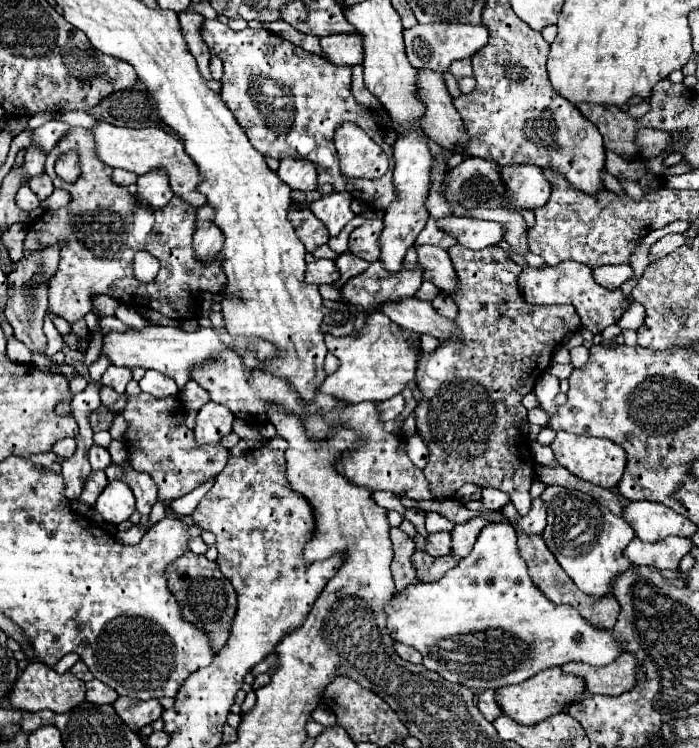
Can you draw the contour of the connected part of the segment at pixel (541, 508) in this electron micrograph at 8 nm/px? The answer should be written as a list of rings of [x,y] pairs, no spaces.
[[[535,498],[529,514],[519,520],[517,528],[523,530],[525,534],[541,534],[545,530],[545,518],[547,518],[545,502],[541,498]]]

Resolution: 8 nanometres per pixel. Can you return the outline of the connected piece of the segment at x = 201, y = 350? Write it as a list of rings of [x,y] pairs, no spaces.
[[[145,326],[141,330],[127,330],[127,332],[109,332],[103,336],[101,354],[109,358],[113,366],[125,366],[125,368],[145,368],[145,370],[157,370],[167,376],[171,376],[179,390],[185,388],[189,382],[189,370],[197,364],[203,364],[205,360],[215,358],[221,350],[227,350],[225,344],[221,344],[219,336],[211,328],[199,328],[195,332],[185,332],[181,328],[173,326]]]

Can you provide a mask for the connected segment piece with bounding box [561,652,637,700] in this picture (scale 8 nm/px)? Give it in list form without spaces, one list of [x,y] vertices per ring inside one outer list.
[[[627,652],[607,666],[589,666],[581,662],[569,662],[569,664],[563,664],[561,668],[565,674],[581,676],[585,680],[585,692],[577,700],[585,700],[591,694],[619,696],[635,686],[637,658]]]

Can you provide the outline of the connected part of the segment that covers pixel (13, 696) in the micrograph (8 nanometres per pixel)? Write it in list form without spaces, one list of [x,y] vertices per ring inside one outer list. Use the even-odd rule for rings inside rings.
[[[31,662],[25,672],[19,676],[17,684],[13,686],[13,692],[9,694],[9,702],[17,710],[27,710],[27,712],[37,712],[37,710],[53,710],[57,714],[63,714],[77,704],[85,700],[85,682],[75,678],[71,672],[57,674],[53,668],[41,664],[41,662]]]

